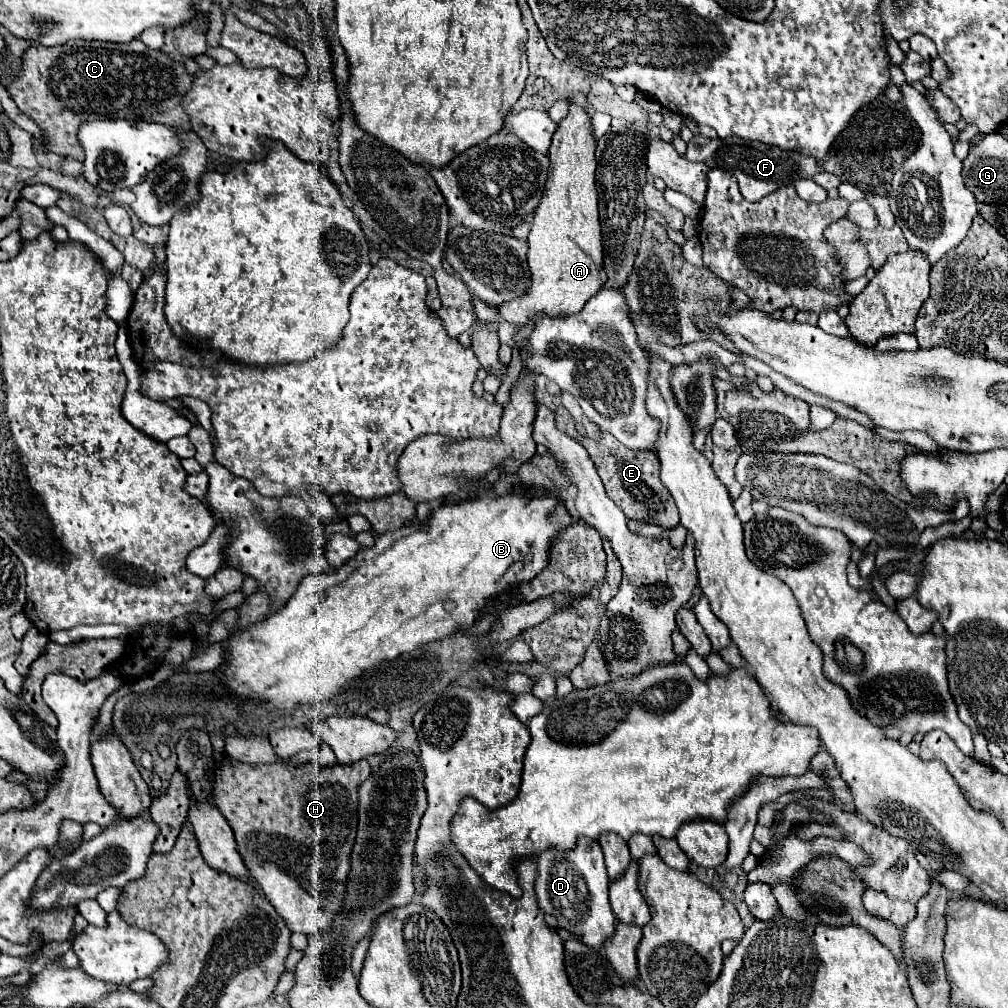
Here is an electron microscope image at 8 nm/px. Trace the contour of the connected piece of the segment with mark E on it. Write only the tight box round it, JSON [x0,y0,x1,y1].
[555,406,679,528]

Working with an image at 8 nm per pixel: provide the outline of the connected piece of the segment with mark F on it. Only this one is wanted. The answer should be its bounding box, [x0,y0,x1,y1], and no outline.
[687,134,823,202]

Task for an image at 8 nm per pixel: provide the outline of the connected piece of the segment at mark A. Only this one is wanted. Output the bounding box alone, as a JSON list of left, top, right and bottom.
[497,104,607,326]

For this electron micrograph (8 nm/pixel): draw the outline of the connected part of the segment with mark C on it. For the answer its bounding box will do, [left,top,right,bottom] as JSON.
[7,40,191,160]

